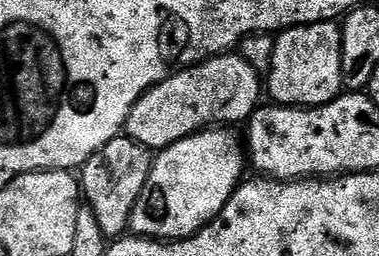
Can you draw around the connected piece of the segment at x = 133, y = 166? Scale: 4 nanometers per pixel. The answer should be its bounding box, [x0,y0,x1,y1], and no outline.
[81,137,153,237]

